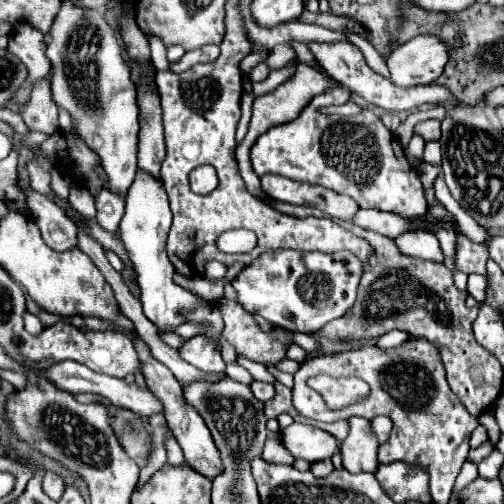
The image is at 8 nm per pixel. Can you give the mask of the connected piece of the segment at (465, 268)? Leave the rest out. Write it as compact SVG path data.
M460 236L456 240L456 256L454 256L454 270L460 270L464 274L486 274L486 260L488 260L488 246L486 244L474 244L472 240Z

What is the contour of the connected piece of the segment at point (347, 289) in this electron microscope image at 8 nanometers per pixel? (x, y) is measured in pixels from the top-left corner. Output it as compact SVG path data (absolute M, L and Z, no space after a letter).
M270 250L246 266L234 280L236 302L280 328L312 334L348 312L356 300L362 262L352 252L320 254L300 250Z

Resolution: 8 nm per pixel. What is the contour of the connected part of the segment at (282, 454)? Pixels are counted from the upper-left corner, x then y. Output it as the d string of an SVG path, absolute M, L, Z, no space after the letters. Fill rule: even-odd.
M278 434L266 440L262 458L264 458L266 462L270 462L270 464L288 464L288 466L294 464L294 458L288 454L288 450L284 450L284 446L280 446Z

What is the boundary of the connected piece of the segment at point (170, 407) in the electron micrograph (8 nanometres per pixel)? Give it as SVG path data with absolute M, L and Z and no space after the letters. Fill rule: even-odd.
M132 330L132 334L134 334L132 344L134 344L136 352L138 352L138 360L140 360L140 364L142 364L142 374L144 374L144 378L146 378L146 386L148 386L148 388L160 398L160 402L164 404L166 422L168 422L168 426L170 426L174 438L178 440L180 448L184 450L186 464L188 464L192 470L196 470L198 474L202 474L202 476L214 480L216 476L220 476L220 474L224 472L224 466L222 466L220 452L218 452L218 448L216 448L216 444L214 444L214 440L212 440L210 430L206 428L204 420L202 420L200 416L196 416L196 410L192 410L192 406L188 406L188 404L184 402L182 386L180 386L180 382L176 382L174 374L172 374L162 362L158 362L158 360L150 354L148 346L146 346L144 340L136 334L136 330Z

